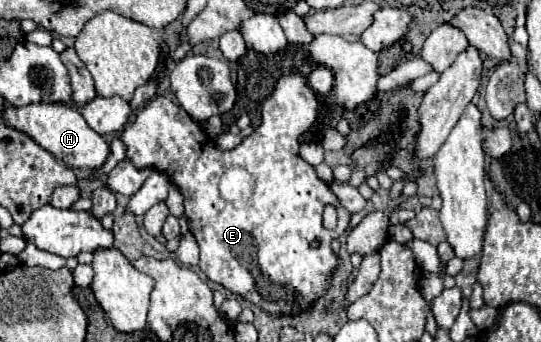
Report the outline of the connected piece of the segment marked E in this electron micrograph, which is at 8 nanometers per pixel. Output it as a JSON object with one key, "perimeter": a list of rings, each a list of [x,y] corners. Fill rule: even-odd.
{"perimeter":[[[290,74],[290,76],[282,76],[282,78],[278,80],[278,84],[276,84],[274,94],[264,100],[264,104],[262,104],[262,124],[260,124],[248,138],[244,138],[244,142],[238,144],[234,150],[228,150],[228,152],[218,150],[218,148],[214,146],[214,142],[206,136],[206,132],[200,128],[200,124],[194,122],[194,120],[186,114],[186,110],[182,110],[180,106],[176,106],[172,100],[168,100],[168,98],[164,98],[164,96],[158,96],[158,98],[154,98],[152,102],[148,102],[148,104],[144,106],[144,110],[138,112],[136,120],[124,128],[124,134],[122,134],[122,142],[126,144],[126,158],[132,160],[134,166],[138,166],[138,168],[152,166],[152,168],[156,168],[156,170],[166,172],[168,178],[170,178],[174,184],[178,184],[180,190],[184,192],[184,196],[186,196],[184,208],[186,208],[186,216],[190,218],[190,232],[194,234],[194,238],[196,238],[196,242],[198,242],[198,246],[200,246],[200,264],[198,264],[200,270],[202,270],[212,282],[222,284],[222,286],[228,288],[232,294],[246,298],[248,302],[252,302],[254,306],[262,308],[262,310],[264,310],[266,314],[270,314],[270,316],[296,316],[296,314],[300,314],[302,310],[310,310],[312,304],[328,290],[328,286],[330,286],[330,282],[332,282],[332,276],[336,274],[336,270],[338,270],[340,264],[342,264],[340,256],[330,248],[330,242],[332,242],[336,236],[344,234],[344,230],[348,228],[348,222],[350,222],[350,212],[338,202],[338,198],[336,198],[336,194],[330,190],[330,186],[316,176],[314,168],[312,168],[308,162],[304,162],[302,156],[300,156],[300,152],[298,152],[298,148],[300,148],[298,138],[300,138],[302,132],[306,132],[306,130],[314,124],[316,116],[318,116],[318,96],[316,96],[316,92],[308,86],[308,82],[306,82],[304,76],[300,76],[300,74]],[[328,204],[336,206],[336,210],[338,210],[338,226],[336,226],[334,230],[326,230],[326,228],[322,226],[322,212],[324,212],[324,208],[326,208]],[[314,240],[320,242],[318,248],[312,246]]]}

